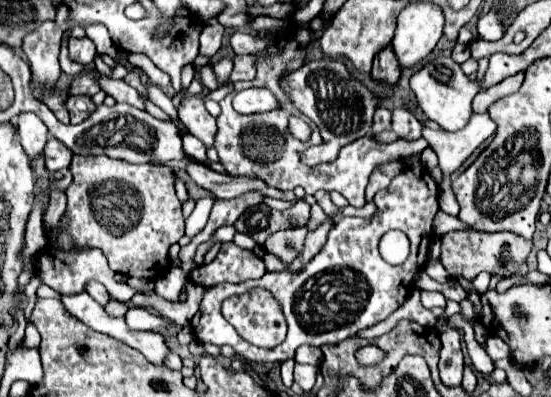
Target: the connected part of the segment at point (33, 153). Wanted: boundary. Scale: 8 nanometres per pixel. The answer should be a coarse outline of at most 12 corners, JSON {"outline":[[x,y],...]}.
{"outline":[[33,112],[19,114],[17,134],[31,160],[43,154],[47,126]]}

